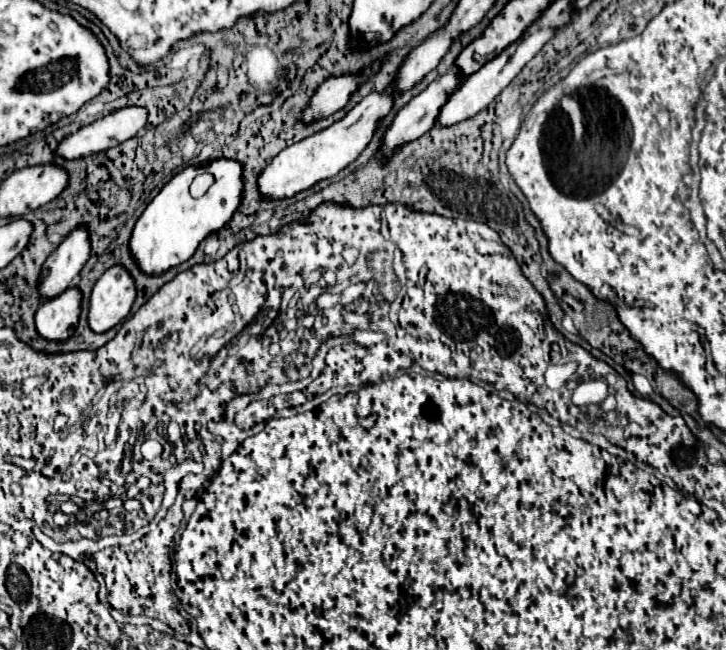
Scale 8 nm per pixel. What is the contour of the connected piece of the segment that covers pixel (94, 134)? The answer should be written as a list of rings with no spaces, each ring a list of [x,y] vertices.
[[[141,107],[117,109],[91,125],[81,127],[77,133],[65,137],[57,147],[57,153],[65,159],[87,157],[111,149],[143,131],[147,127],[147,113]]]

